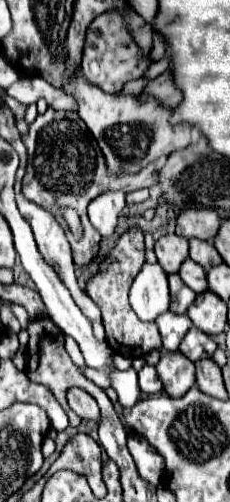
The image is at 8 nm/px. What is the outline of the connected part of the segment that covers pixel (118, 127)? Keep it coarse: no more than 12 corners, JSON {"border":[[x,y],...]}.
{"border":[[83,79],[63,89],[113,177],[185,149],[191,127],[159,103],[109,95]]}

